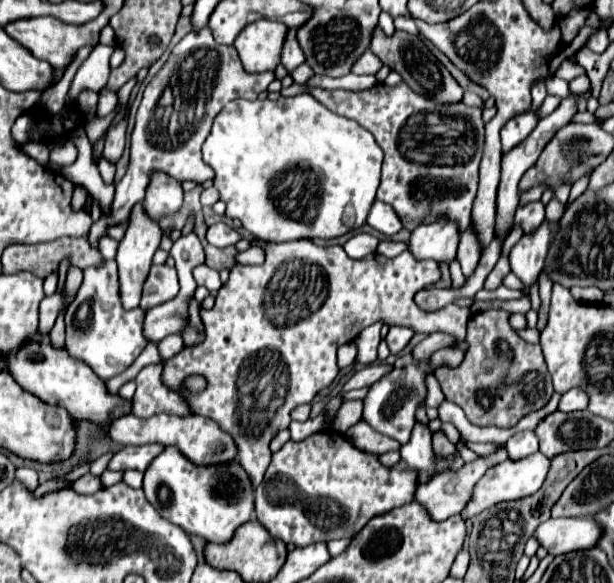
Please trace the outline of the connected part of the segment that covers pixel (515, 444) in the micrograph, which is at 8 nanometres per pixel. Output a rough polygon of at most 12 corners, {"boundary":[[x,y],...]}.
{"boundary":[[519,431],[507,441],[509,459],[539,451],[535,431]]}

